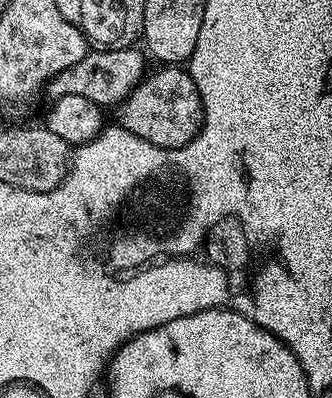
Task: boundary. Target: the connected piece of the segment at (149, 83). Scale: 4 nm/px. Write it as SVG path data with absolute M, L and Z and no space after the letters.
M169 66L161 71L165 73L152 72L142 76L141 81L129 92L129 96L116 105L116 127L151 142L154 148L183 148L187 142L195 139L205 122L205 111L201 105L199 90L184 67Z

